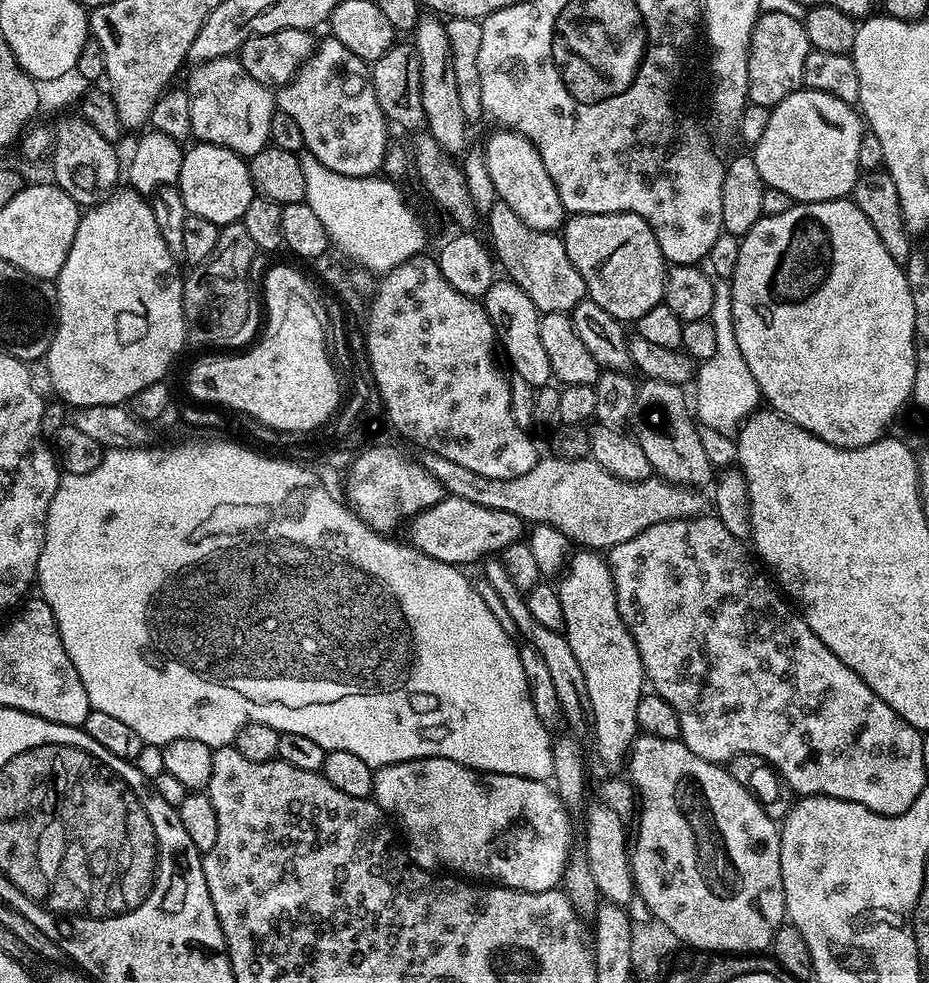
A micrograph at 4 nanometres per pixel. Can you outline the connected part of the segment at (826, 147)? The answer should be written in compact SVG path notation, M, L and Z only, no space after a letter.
M801 86L797 92L789 94L788 97L782 102L778 102L775 108L772 109L770 122L766 122L766 130L762 133L762 138L758 138L758 142L751 149L750 155L752 161L758 166L758 174L762 174L765 185L774 190L782 190L785 194L790 194L793 202L813 204L814 202L826 202L827 200L843 200L851 197L852 187L856 185L856 180L860 177L862 171L860 163L858 162L858 146L862 146L862 134L864 131L866 131L866 128L862 123L861 113L853 105L842 102L837 96L829 92Z

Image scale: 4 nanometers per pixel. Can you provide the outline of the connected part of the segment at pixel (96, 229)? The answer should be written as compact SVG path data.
M124 186L119 190L113 191L111 194L105 195L99 202L91 205L81 215L80 221L78 222L78 230L74 234L74 242L70 246L70 254L66 254L66 262L62 266L60 275L56 277L54 283L56 286L56 297L58 298L58 310L60 315L56 318L56 333L52 339L52 345L48 347L48 355L46 357L46 363L48 363L48 380L52 383L52 388L57 397L65 405L71 406L73 409L85 408L86 406L106 406L107 404L124 404L125 402L131 401L134 394L138 394L138 390L146 390L146 386L150 386L154 382L164 380L167 377L168 367L176 360L176 355L184 348L184 332L186 336L186 325L184 323L184 308L183 308L183 290L185 277L180 274L180 268L178 265L177 257L173 256L171 250L166 246L166 238L162 238L162 230L158 230L158 222L154 222L154 210L149 206L147 199L141 193L133 190L131 187Z

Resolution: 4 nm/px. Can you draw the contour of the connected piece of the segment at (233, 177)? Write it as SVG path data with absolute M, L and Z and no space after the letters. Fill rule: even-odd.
M196 142L193 145L184 153L178 181L188 215L206 218L221 226L243 221L246 206L250 206L254 195L248 160L217 144Z

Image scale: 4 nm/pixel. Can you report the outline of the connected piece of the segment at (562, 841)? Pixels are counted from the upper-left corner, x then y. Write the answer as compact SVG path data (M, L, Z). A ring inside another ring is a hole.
M427 756L421 760L383 764L375 769L372 796L385 817L394 821L402 836L404 831L408 839L408 858L419 868L431 869L432 864L437 864L440 867L437 869L448 874L479 878L496 886L517 888L523 892L545 892L561 883L570 851L570 817L564 803L543 780L497 772L487 773L485 779L475 768L467 768L450 758Z

